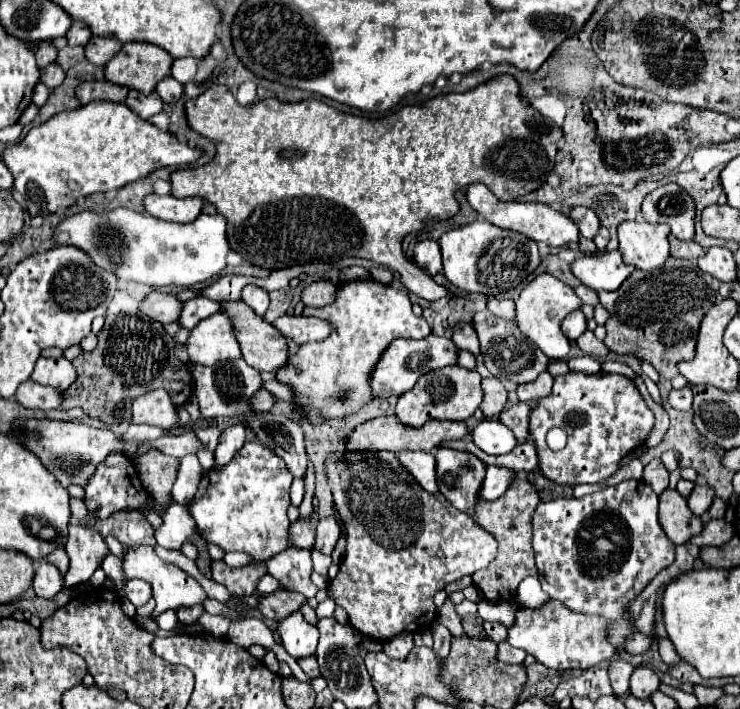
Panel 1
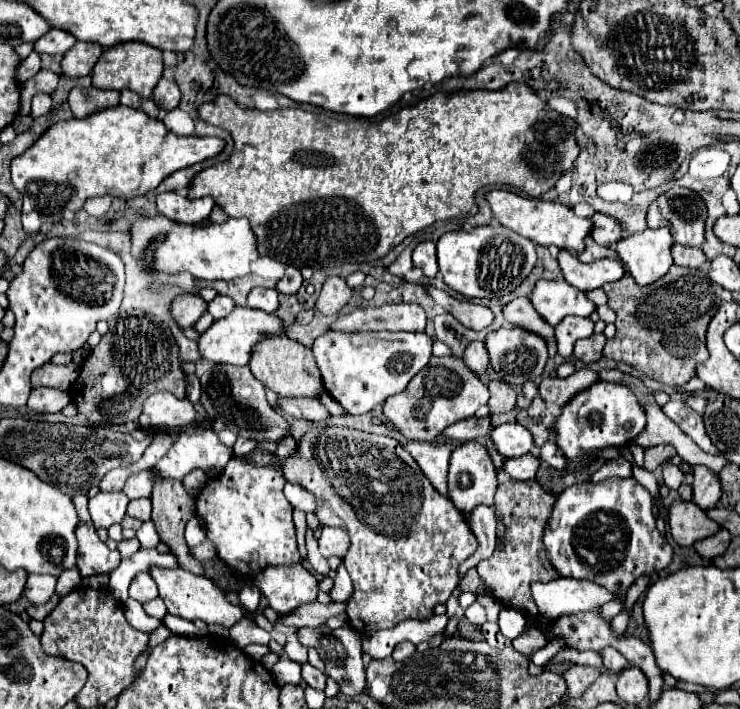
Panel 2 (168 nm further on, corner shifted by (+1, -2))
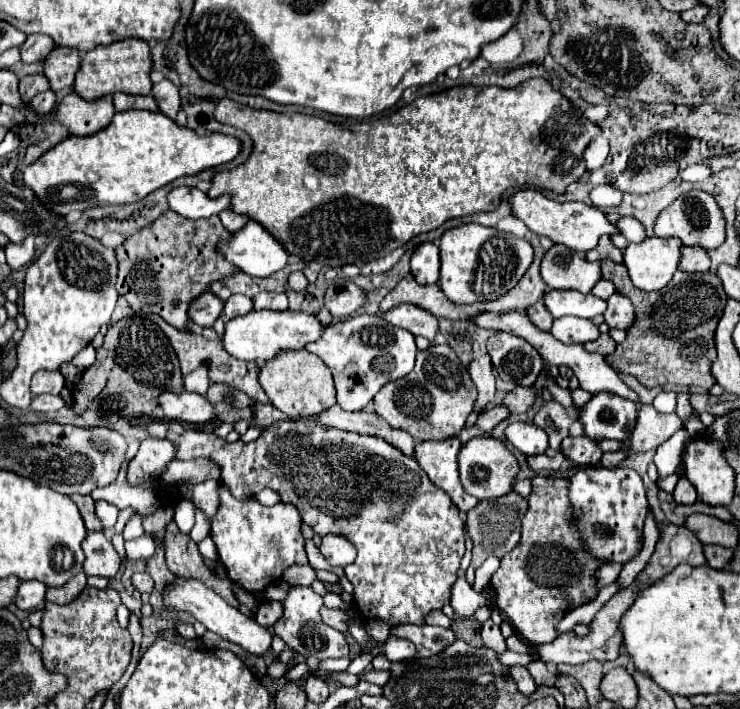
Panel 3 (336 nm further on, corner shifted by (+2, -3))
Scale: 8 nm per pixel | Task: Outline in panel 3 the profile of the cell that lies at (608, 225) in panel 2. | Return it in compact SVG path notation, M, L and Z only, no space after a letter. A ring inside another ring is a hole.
M621 218L617 222L617 228L619 228L619 234L613 236L613 242L619 240L621 246L627 246L631 242L639 244L639 242L643 242L647 238L645 226L637 218Z

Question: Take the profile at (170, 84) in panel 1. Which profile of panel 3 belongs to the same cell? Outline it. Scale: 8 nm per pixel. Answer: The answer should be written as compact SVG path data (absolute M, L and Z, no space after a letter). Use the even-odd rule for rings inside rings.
M163 80L163 82L153 86L151 94L157 100L159 110L165 116L169 116L171 120L175 120L175 116L179 112L179 90L177 90L177 86L173 82L169 82L169 80Z

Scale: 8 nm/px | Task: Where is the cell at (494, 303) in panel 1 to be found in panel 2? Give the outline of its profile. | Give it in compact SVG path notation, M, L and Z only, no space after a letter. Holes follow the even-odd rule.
M518 297L514 301L510 301L508 305L502 307L504 313L504 321L518 325L526 331L532 331L540 337L546 339L548 345L548 353L554 357L556 355L556 339L554 339L554 329L536 313L536 309L532 307L528 297Z

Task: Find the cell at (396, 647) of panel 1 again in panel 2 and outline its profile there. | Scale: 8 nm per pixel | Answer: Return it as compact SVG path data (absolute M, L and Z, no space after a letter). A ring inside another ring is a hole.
M404 641L404 643L398 643L396 647L394 647L394 653L392 653L392 659L394 661L404 661L404 659L408 659L412 653L416 651L416 645L412 645L410 641Z

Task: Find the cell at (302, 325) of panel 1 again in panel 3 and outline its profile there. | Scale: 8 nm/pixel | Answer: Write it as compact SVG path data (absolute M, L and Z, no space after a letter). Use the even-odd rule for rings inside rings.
M401 304L393 310L389 310L387 314L383 314L383 320L391 322L393 326L409 330L411 334L425 336L429 342L433 342L435 334L439 332L437 318L431 312L427 312L419 306L411 306L411 304Z

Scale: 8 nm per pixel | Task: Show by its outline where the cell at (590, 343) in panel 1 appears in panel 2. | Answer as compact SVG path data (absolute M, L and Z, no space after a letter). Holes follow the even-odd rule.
M592 335L588 339L582 339L582 341L576 341L574 345L574 357L584 361L586 365L588 363L594 363L602 357L602 347L606 343L606 337L604 335Z

